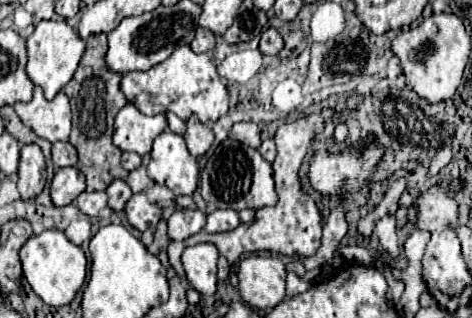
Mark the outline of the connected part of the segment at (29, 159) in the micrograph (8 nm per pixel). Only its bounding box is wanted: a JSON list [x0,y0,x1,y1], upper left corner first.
[17,143,47,199]

